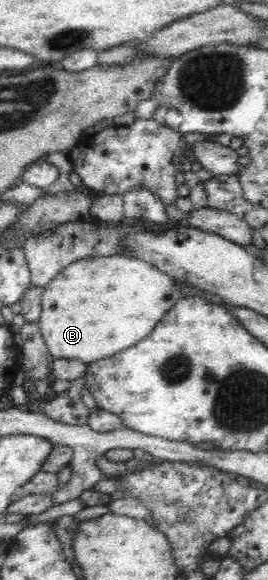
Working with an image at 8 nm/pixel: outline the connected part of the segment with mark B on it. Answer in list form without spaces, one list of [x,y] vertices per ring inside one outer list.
[[[126,255],[89,257],[72,263],[72,266],[66,266],[44,288],[38,324],[52,359],[79,360],[89,365],[138,344],[154,330],[168,309],[174,307],[182,298],[182,291],[176,287],[176,281],[157,270],[153,264]]]

